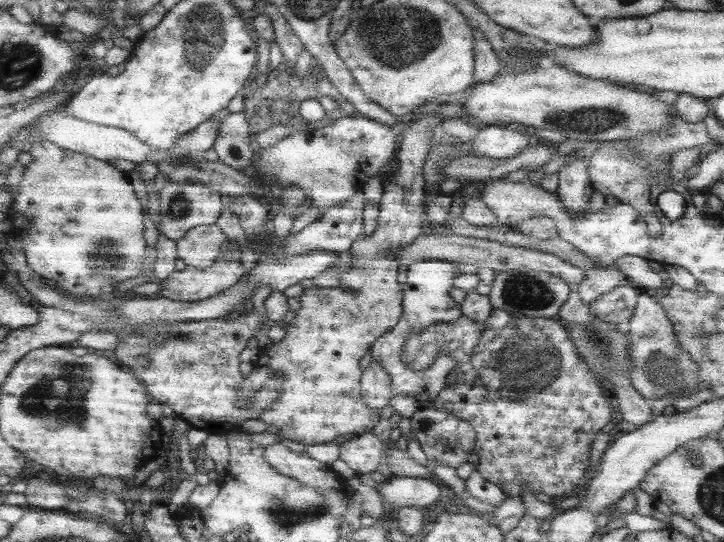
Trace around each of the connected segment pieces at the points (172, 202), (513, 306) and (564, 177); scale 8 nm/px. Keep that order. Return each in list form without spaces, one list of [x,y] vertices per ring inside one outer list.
[[[167,183],[161,191],[162,203],[160,208],[163,220],[158,227],[161,235],[166,235],[179,241],[193,228],[216,224],[225,212],[222,195],[221,192],[214,190],[211,186],[201,183]]]
[[[521,267],[518,270],[497,272],[488,296],[494,309],[511,312],[515,317],[528,317],[535,320],[556,318],[560,307],[568,300],[570,292],[569,284],[562,279],[546,272]]]
[[[574,159],[558,171],[557,198],[572,216],[587,212],[593,187],[587,171],[587,159]]]

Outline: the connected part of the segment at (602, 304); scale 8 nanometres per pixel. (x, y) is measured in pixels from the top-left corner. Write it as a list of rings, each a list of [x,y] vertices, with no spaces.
[[[620,284],[601,294],[589,309],[600,320],[621,325],[632,318],[640,291],[632,284]]]

